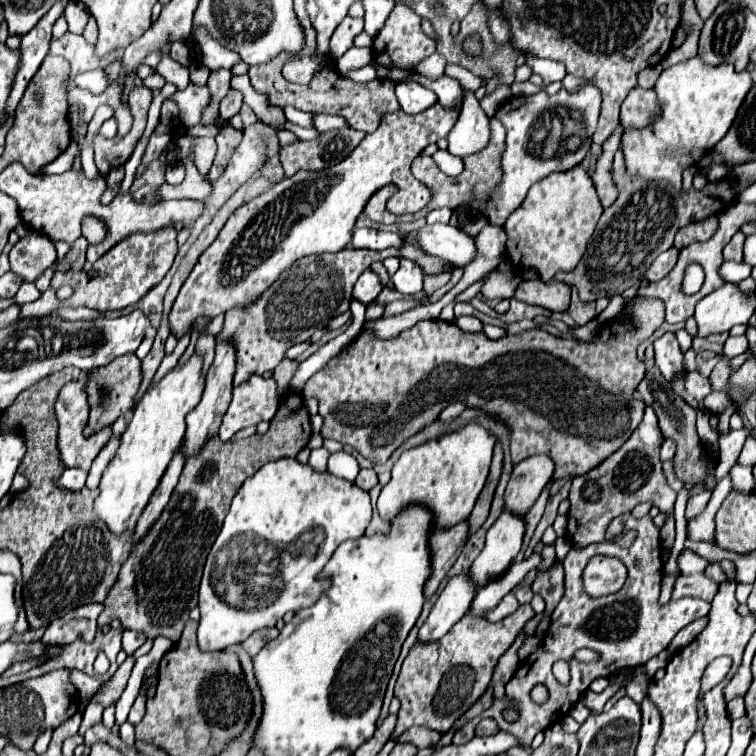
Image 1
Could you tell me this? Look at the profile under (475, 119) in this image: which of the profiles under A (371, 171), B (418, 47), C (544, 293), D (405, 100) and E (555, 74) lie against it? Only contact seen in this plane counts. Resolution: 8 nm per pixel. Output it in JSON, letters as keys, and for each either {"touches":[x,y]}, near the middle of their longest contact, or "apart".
{"A":{"touches":[455,122]},"B":"apart","C":"apart","D":"apart","E":"apart"}

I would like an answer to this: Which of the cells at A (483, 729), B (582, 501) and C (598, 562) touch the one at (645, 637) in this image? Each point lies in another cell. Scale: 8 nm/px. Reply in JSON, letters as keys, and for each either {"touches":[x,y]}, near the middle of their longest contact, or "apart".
{"A":{"touches":[487,718]},"B":{"touches":[598,541]},"C":{"touches":[608,593]}}

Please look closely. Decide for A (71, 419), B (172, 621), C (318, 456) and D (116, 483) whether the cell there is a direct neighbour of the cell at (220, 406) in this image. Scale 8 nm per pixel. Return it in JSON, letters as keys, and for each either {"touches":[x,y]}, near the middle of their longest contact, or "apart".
{"A":"apart","B":{"touches":[202,445]},"C":"apart","D":{"touches":[192,409]}}

